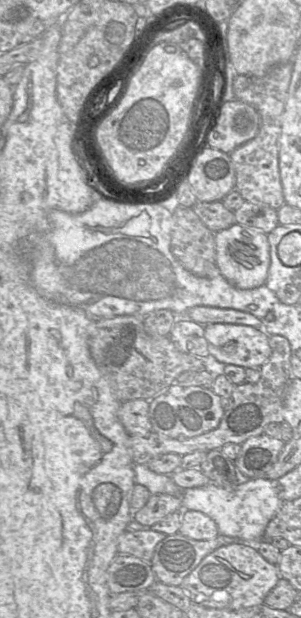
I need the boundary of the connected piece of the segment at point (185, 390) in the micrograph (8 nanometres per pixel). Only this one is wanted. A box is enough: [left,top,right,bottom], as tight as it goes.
[119,383,224,439]

